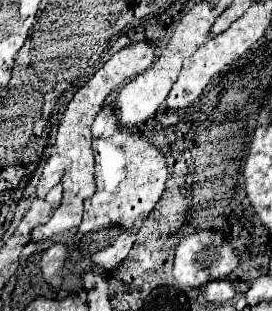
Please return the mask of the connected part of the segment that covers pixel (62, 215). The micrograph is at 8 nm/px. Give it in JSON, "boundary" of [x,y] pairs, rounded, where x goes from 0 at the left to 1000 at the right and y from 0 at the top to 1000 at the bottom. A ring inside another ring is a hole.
{"boundary":[[[474,145],[430,170],[408,177],[401,196],[386,196],[379,215],[357,222],[357,235],[276,293],[276,305],[261,312],[217,415],[202,428],[202,460],[188,466],[188,492],[180,511],[165,518],[158,556],[143,569],[143,633],[158,640],[173,627],[173,614],[188,614],[202,595],[232,595],[232,646],[217,659],[217,672],[202,672],[195,685],[195,723],[151,723],[129,743],[114,743],[114,781],[143,781],[165,768],[188,768],[195,756],[268,736],[290,723],[298,691],[305,691],[305,640],[327,633],[335,621],[349,621],[349,582],[342,582],[342,492],[335,492],[335,389],[349,383],[349,370],[379,350],[386,338],[386,312],[401,299],[415,299],[438,273],[452,273],[460,260],[474,260],[489,241],[526,235],[555,196],[570,190],[563,177],[563,151],[496,151]]]}

